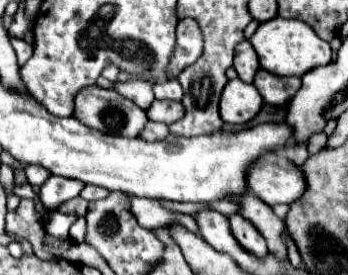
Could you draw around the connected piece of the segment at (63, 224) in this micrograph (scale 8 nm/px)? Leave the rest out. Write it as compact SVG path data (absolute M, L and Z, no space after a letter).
M49 212L45 216L45 230L51 232L55 238L68 238L69 226L78 219L78 216L71 214L65 216L61 212Z

